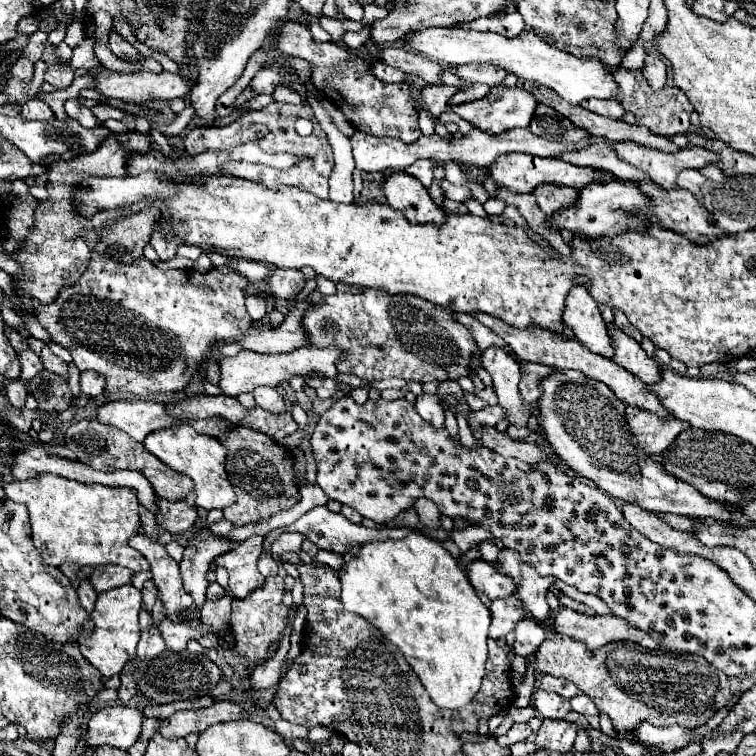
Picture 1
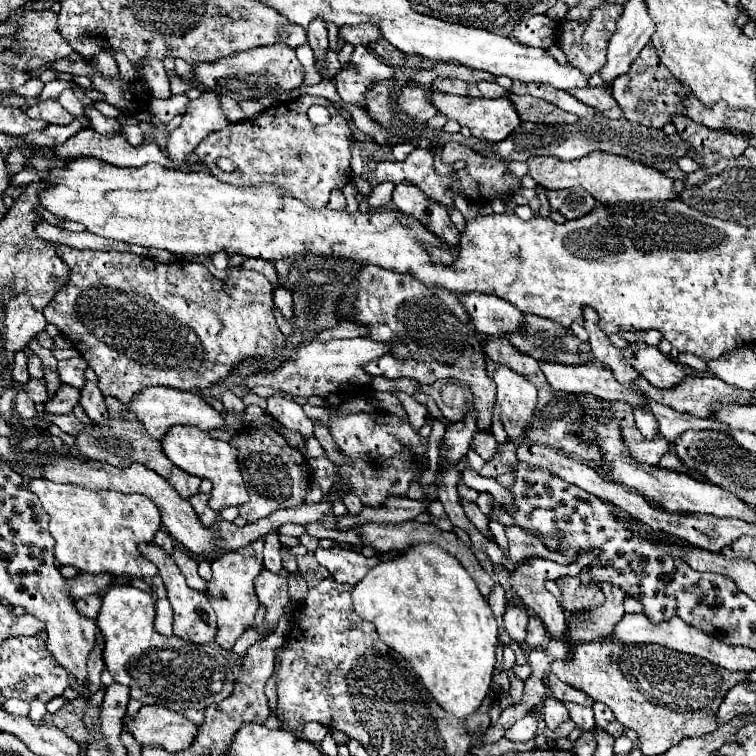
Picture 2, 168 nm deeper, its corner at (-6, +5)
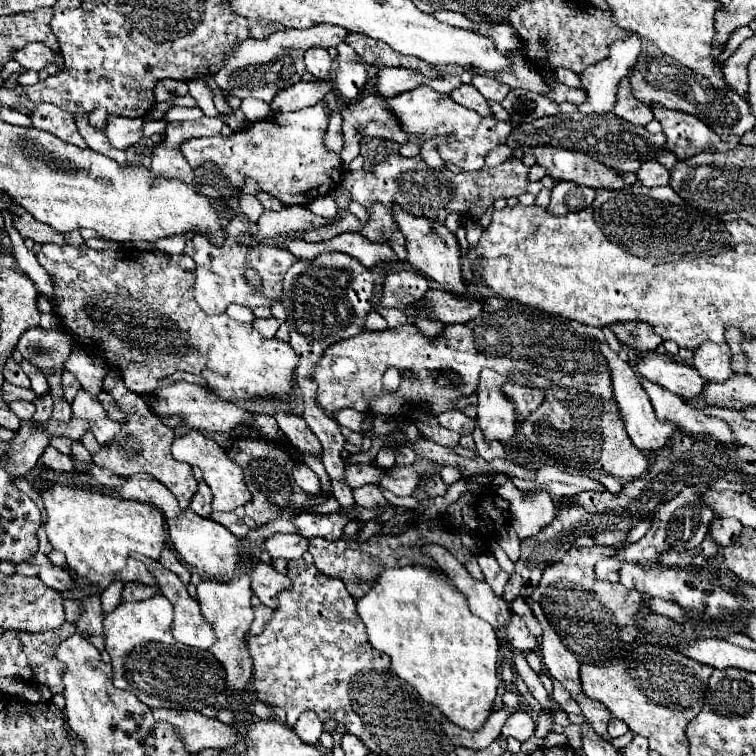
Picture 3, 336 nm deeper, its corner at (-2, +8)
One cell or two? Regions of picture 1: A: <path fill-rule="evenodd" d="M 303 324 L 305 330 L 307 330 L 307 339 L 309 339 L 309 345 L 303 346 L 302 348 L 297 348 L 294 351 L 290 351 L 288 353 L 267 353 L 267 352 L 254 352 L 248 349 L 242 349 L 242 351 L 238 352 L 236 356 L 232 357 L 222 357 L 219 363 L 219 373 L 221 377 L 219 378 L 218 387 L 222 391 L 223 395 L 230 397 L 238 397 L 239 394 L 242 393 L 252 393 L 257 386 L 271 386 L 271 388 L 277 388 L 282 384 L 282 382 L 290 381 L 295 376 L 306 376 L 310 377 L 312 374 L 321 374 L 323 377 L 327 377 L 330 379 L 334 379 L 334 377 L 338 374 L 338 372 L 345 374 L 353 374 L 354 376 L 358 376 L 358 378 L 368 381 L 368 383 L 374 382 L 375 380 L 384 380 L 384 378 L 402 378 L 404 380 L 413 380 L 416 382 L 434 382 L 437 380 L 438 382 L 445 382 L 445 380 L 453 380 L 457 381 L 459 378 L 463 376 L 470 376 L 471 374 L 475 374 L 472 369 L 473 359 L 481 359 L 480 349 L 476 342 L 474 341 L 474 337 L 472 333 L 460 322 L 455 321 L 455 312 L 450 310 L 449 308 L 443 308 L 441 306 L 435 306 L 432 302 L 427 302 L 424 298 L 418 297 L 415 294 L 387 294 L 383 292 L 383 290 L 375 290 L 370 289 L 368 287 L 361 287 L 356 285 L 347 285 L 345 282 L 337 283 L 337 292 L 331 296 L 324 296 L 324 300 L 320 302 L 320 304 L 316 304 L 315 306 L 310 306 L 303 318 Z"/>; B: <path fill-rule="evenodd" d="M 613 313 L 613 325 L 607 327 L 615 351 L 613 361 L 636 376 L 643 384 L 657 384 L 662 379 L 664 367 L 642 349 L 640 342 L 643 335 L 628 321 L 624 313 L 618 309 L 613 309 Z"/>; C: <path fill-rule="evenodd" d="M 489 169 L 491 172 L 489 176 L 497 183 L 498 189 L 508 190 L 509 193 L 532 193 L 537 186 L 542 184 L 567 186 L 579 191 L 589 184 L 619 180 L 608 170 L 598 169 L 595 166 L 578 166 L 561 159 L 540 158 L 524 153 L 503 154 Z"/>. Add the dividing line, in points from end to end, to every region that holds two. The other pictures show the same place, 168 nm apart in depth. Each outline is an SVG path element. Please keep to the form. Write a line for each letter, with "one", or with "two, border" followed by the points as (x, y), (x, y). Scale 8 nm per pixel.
A: two, border (309, 345), (338, 347), (344, 353), (344, 357), (336, 365), (339, 371)
B: two, border (612, 325), (615, 325), (639, 343)
C: one

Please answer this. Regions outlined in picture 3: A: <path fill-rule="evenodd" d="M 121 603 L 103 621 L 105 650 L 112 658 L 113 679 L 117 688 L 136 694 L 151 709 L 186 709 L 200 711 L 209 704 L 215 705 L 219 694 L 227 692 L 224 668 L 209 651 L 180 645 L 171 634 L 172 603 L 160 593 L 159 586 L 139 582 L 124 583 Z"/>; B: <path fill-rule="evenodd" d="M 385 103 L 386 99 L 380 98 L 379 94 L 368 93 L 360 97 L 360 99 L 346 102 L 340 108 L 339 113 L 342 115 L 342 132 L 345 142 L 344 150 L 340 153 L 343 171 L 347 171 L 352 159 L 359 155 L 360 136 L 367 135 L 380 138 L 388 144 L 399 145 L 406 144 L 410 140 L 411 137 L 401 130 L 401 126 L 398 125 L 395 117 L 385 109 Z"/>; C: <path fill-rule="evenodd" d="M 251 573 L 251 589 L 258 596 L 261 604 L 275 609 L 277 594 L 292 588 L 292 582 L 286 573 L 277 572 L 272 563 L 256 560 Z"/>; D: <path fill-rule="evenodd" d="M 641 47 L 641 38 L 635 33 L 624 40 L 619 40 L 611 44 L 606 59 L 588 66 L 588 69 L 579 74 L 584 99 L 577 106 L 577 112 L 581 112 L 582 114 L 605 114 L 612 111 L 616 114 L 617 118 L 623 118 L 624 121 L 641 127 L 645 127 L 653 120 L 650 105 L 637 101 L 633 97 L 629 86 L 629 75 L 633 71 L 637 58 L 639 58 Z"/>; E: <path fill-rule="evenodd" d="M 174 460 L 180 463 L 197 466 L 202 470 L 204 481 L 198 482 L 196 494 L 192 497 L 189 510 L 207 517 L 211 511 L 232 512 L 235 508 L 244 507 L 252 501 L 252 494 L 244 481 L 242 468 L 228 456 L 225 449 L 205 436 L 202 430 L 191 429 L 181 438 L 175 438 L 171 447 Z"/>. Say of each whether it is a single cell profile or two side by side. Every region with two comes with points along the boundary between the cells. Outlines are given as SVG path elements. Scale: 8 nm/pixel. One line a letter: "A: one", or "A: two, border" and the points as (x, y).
A: two, border (159, 593), (152, 595), (148, 599), (122, 602)
B: one
C: one
D: two, border (628, 77), (626, 76), (618, 84), (615, 104), (611, 110)
E: two, border (203, 482), (212, 494), (211, 510)

